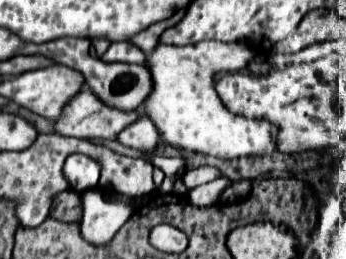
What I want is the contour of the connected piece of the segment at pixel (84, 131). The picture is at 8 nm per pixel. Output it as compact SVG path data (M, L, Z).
M89 87L81 91L63 107L61 117L53 121L55 133L79 139L115 139L121 129L133 121L133 113L115 111L103 105Z

